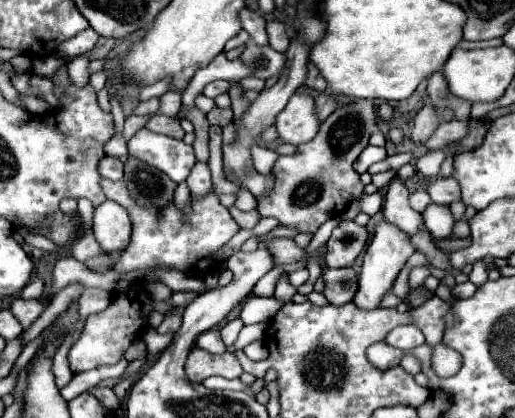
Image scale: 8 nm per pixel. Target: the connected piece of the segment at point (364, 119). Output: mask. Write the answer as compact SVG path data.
M356 100L356 102L348 104L348 106L336 108L320 124L320 130L318 130L318 134L316 134L314 140L310 140L306 144L300 144L292 156L280 156L274 162L274 166L270 170L270 174L274 178L274 186L272 186L272 190L268 190L256 202L256 210L260 212L260 216L272 216L280 224L296 228L298 232L310 234L310 236L314 236L316 230L326 220L342 216L348 210L350 202L356 200L356 198L360 198L360 194L364 190L364 184L360 182L360 174L354 172L352 164L360 156L360 152L368 146L368 138L370 138L370 134L372 134L374 128L376 128L376 110L374 110L374 104L370 100Z

